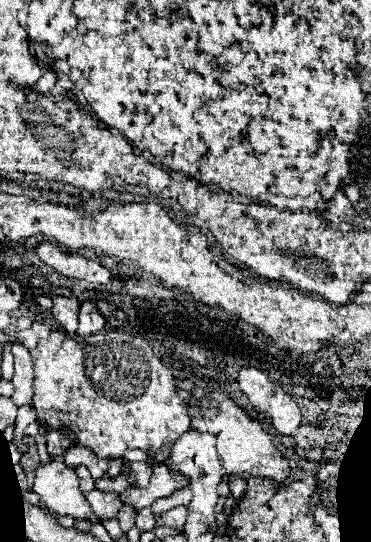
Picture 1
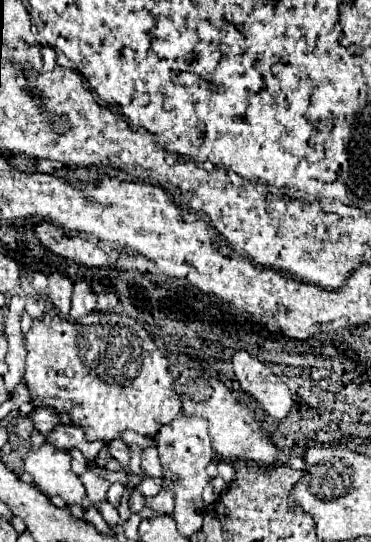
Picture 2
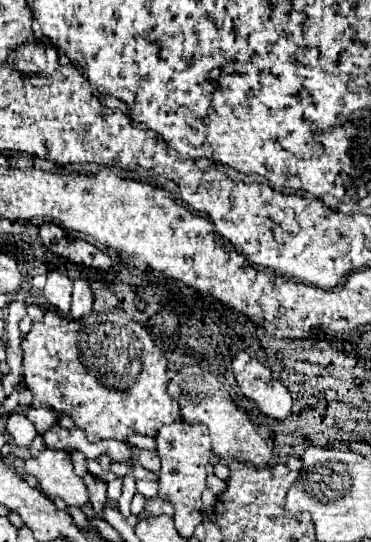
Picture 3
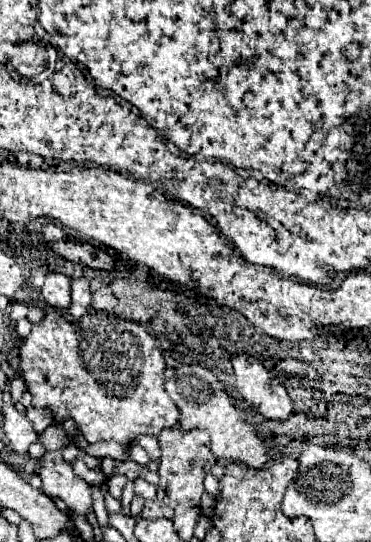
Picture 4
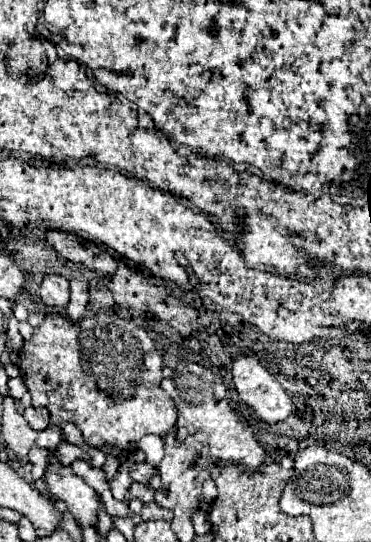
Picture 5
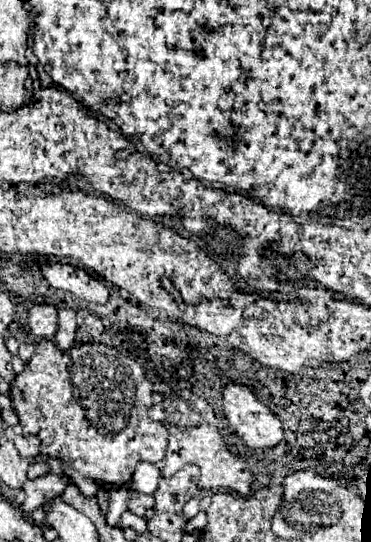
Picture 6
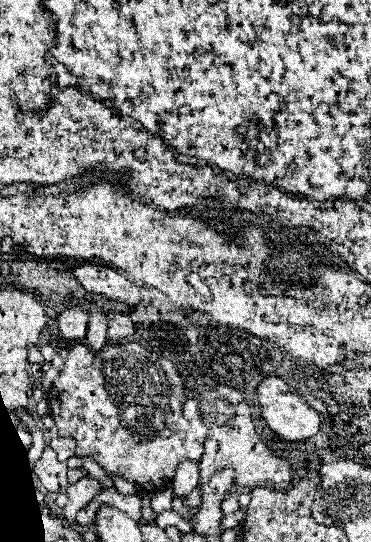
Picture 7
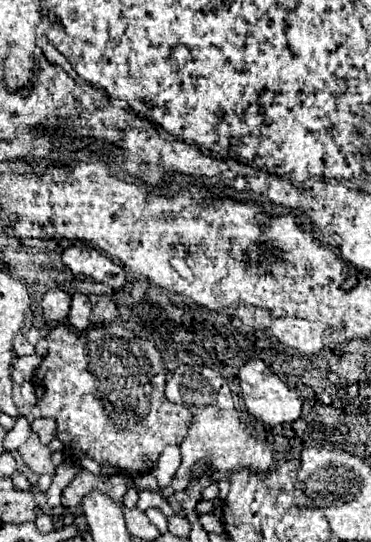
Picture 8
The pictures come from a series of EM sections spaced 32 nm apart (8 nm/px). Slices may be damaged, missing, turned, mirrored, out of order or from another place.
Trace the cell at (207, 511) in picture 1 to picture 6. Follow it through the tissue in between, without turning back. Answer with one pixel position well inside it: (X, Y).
(170, 523)

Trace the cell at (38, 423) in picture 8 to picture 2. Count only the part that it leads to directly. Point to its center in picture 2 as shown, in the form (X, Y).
(46, 420)

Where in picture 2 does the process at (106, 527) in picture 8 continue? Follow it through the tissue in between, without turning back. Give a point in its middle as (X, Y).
(50, 468)

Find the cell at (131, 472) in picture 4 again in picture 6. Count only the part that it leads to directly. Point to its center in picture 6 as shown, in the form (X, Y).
(139, 504)

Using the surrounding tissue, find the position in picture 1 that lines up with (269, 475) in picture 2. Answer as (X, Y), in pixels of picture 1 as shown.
(278, 491)

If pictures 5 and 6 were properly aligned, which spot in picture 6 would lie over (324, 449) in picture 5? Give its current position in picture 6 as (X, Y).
(316, 474)

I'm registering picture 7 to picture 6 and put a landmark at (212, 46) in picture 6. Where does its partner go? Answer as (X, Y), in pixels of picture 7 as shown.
(230, 40)

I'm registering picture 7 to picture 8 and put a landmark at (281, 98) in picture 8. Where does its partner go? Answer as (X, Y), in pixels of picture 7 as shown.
(296, 115)

